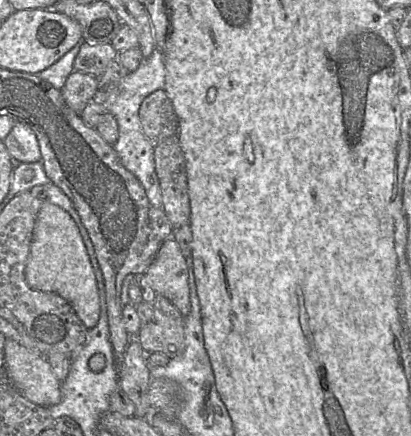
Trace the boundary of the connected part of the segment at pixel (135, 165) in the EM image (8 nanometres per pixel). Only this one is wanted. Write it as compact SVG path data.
M155 47L152 54L143 58L138 68L129 72L115 85L100 87L92 101L102 104L114 116L118 124L118 139L113 144L122 165L129 170L142 184L153 207L162 207L162 193L155 171L154 147L145 137L139 119L139 108L142 101L152 92L164 89L166 69L163 52Z

